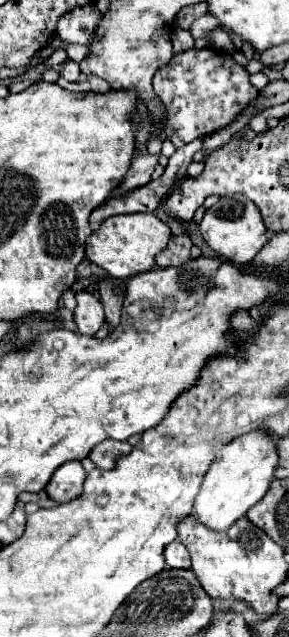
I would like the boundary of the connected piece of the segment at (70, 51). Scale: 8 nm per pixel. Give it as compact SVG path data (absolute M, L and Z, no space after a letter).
M68 44L64 50L66 50L68 58L74 60L76 64L80 64L82 60L86 60L86 56L90 56L90 50L86 46L80 46L80 44Z

